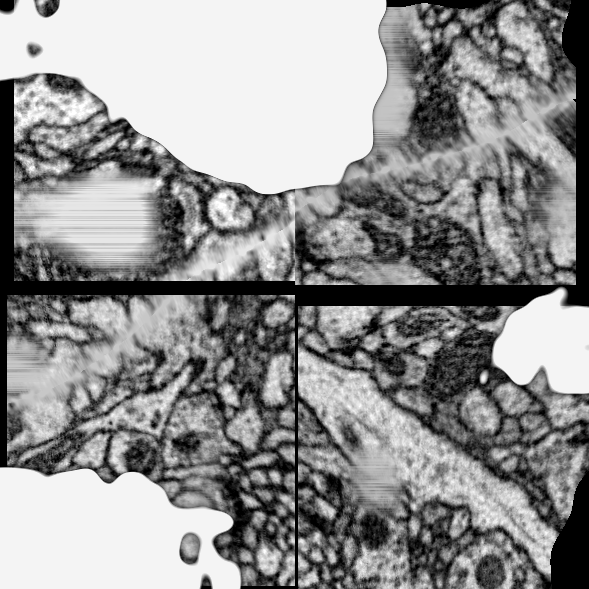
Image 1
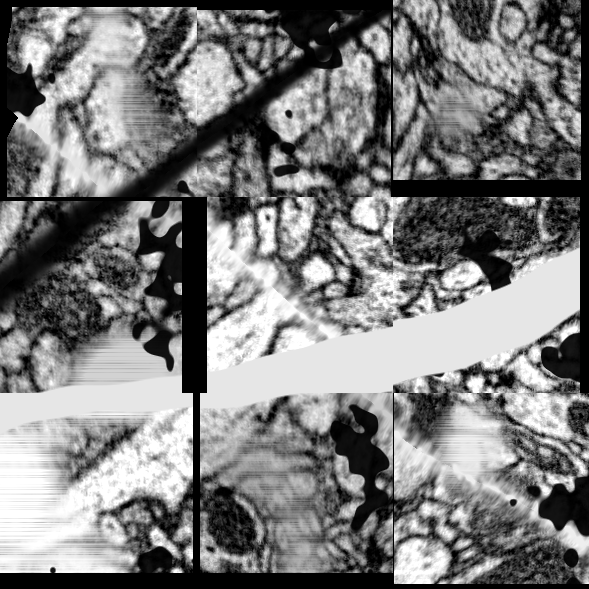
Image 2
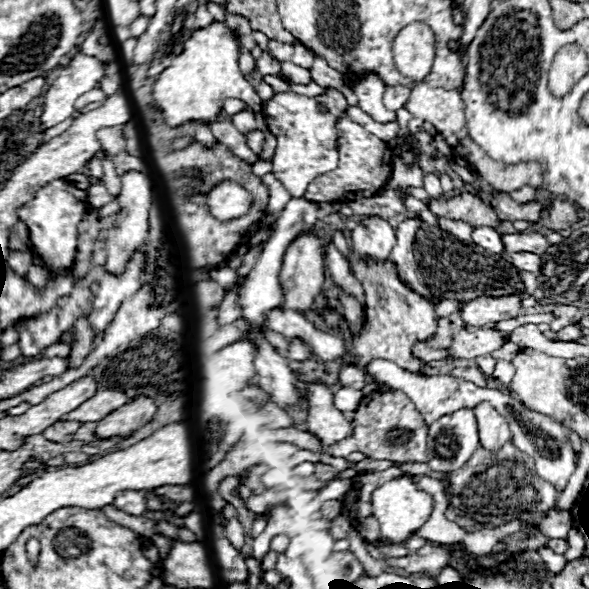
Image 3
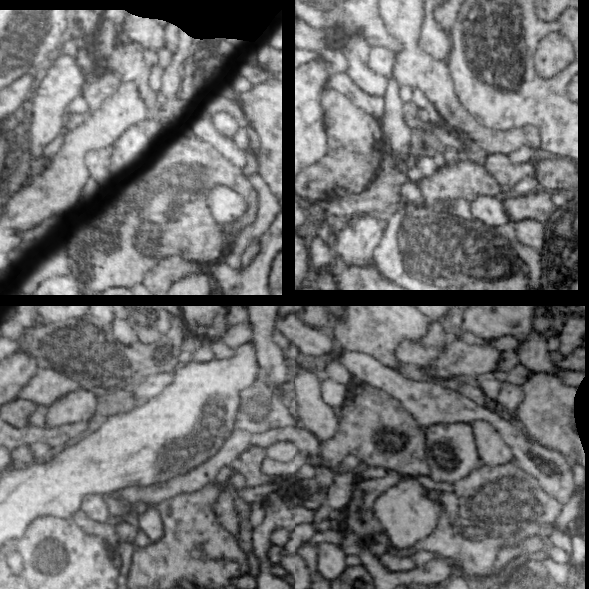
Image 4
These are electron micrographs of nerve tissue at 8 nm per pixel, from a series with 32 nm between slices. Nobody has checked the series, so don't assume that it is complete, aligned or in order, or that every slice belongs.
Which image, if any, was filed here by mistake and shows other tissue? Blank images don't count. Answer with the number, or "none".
none

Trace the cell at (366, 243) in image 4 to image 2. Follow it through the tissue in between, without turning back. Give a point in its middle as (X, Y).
(368, 214)

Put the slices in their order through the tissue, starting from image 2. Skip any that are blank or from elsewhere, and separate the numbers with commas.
2, 1, 3, 4

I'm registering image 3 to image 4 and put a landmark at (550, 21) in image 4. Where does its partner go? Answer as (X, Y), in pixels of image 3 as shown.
(568, 32)

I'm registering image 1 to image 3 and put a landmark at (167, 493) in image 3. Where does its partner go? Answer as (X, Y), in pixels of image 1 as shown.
(436, 515)

